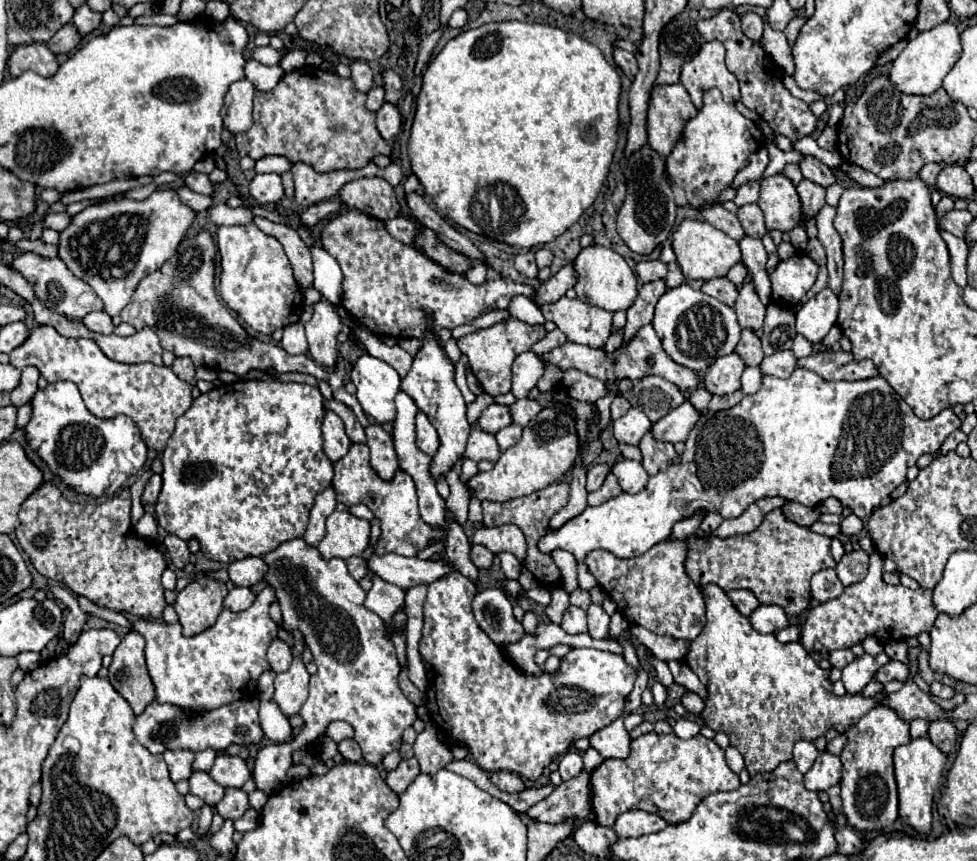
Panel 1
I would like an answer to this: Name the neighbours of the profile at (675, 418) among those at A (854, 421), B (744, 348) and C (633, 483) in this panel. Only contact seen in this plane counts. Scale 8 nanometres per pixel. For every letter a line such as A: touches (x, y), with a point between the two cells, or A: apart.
A: touches (693, 426)
B: apart
C: apart

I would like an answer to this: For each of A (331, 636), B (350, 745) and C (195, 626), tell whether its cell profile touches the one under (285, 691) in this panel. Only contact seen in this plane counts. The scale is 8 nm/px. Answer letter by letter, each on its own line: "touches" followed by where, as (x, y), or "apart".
A: touches (307, 695)
B: apart
C: apart

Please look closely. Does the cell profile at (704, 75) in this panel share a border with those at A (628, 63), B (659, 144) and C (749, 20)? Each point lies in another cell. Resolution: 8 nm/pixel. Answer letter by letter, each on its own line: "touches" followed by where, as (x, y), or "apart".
A: apart
B: touches (689, 96)
C: apart

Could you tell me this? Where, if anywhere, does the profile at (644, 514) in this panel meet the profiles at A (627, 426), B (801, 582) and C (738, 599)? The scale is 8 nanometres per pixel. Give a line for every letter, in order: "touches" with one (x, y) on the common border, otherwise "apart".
A: apart
B: touches (678, 522)
C: apart

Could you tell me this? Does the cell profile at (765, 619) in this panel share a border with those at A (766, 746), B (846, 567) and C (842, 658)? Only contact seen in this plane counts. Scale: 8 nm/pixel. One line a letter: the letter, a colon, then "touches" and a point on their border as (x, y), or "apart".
A: touches (758, 630)
B: apart
C: apart

